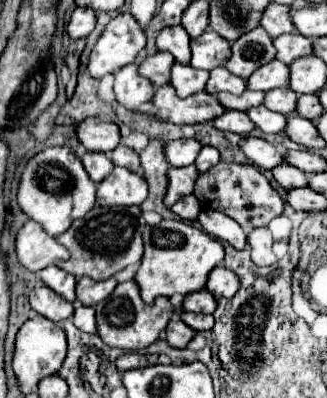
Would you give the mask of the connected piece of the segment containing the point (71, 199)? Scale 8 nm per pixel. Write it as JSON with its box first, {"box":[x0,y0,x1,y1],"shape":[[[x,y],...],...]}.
{"box":[17,146,97,238],"shape":[[[55,146],[39,152],[29,160],[21,176],[17,202],[31,220],[37,220],[47,230],[47,234],[57,238],[77,218],[83,218],[93,208],[95,192],[97,184],[91,182],[77,154],[67,146]]]}

